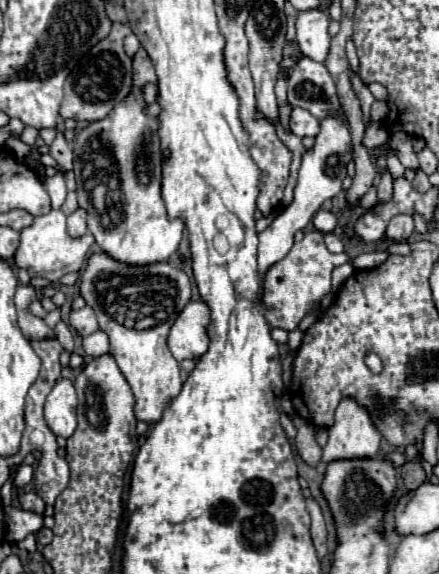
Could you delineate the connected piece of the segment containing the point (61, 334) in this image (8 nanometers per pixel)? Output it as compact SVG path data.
M60 321L54 328L54 337L60 342L62 347L72 353L75 345L75 335L71 328Z

